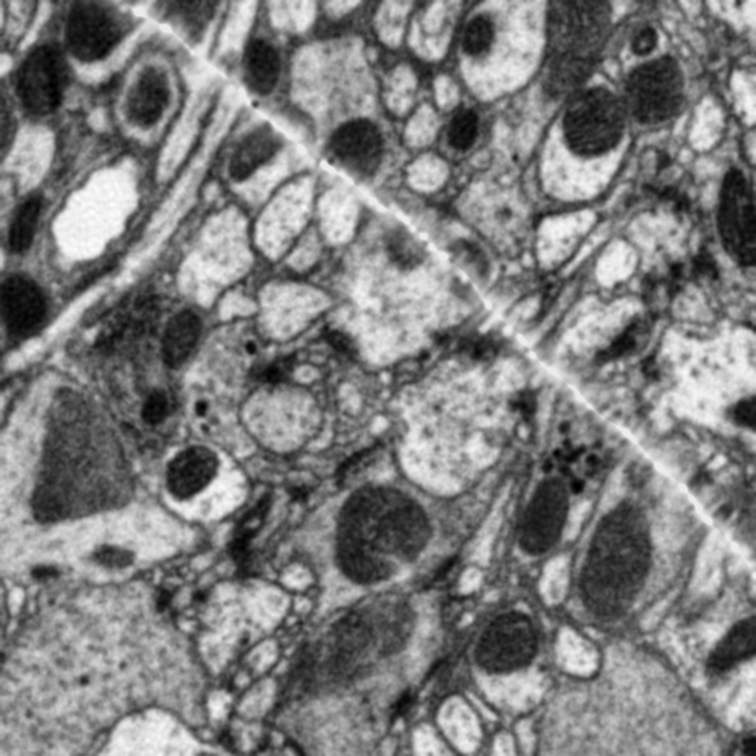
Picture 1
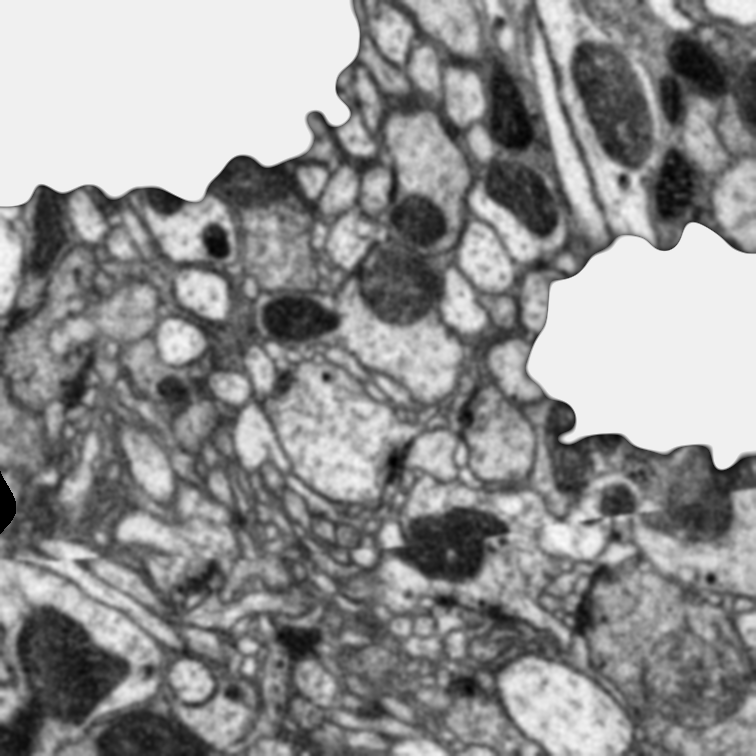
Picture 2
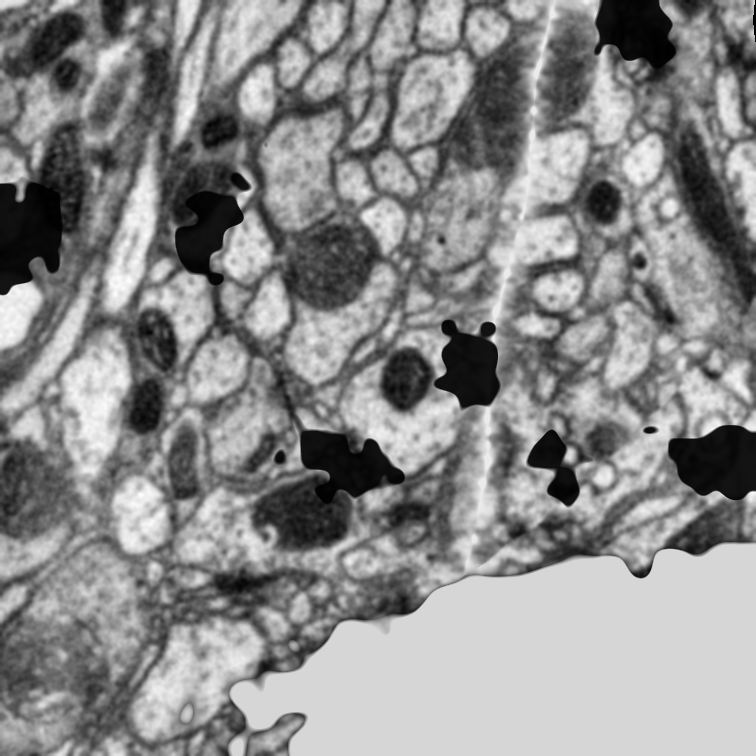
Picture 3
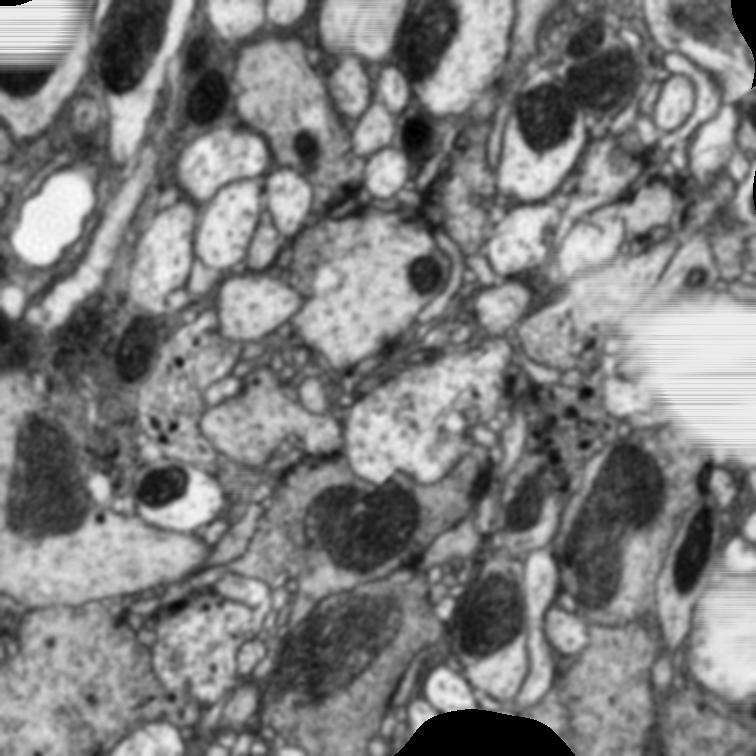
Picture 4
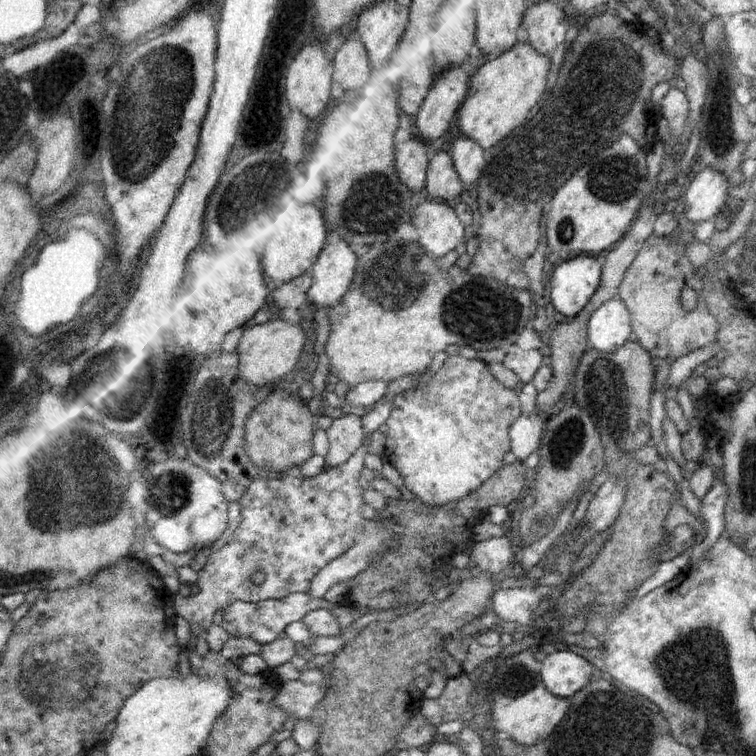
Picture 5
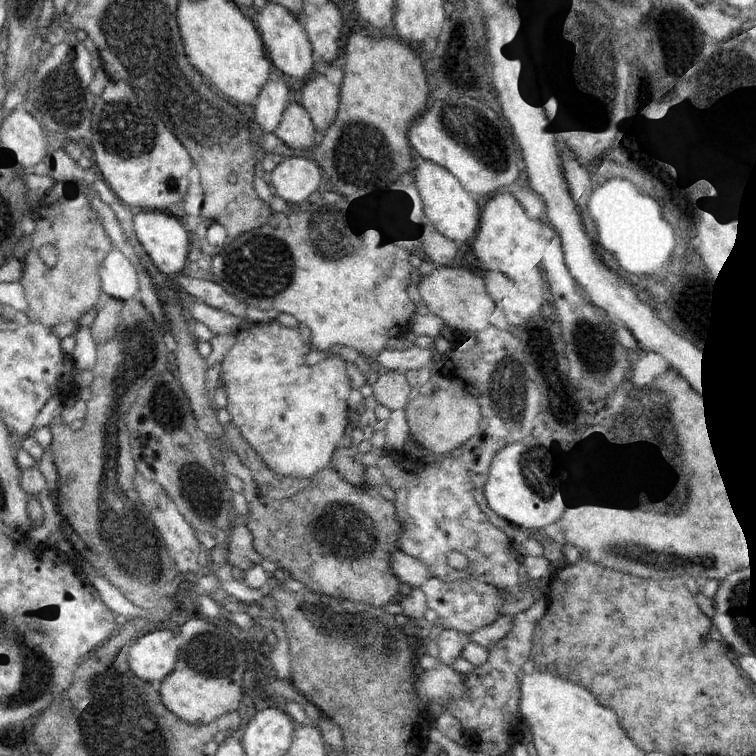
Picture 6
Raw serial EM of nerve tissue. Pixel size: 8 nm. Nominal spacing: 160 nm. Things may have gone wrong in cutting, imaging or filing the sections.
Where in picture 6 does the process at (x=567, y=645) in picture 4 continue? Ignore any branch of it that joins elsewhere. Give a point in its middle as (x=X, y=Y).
(x=151, y=658)

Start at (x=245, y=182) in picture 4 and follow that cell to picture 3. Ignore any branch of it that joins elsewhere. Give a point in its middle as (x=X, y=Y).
(x=248, y=256)

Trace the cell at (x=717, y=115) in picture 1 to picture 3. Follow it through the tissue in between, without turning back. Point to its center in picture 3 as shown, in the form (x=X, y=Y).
(x=641, y=166)

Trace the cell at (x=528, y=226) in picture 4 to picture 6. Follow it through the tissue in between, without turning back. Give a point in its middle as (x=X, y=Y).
(x=165, y=242)

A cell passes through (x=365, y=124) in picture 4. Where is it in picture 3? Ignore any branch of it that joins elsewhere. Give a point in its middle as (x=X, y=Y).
(x=390, y=169)

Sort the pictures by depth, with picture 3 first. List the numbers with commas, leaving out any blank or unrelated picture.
3, 2, 5, 6, 1, 4

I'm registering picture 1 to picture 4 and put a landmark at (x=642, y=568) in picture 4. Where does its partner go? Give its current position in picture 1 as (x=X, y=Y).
(x=657, y=603)

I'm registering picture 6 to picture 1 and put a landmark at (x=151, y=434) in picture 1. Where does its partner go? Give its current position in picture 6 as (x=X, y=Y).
(x=566, y=429)

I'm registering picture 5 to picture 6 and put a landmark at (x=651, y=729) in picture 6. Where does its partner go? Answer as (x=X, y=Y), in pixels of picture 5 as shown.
(x=68, y=747)

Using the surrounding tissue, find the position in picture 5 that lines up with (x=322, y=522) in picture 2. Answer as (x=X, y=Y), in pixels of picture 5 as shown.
(x=456, y=513)

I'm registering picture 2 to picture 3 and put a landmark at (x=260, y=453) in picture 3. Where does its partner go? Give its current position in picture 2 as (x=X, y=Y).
(x=496, y=469)

